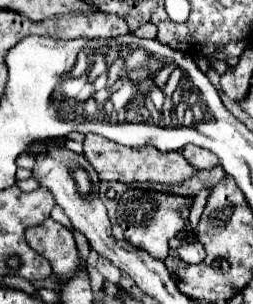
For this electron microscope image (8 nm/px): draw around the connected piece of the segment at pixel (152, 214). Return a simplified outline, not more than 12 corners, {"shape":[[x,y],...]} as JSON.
{"shape":[[127,189],[117,221],[131,245],[165,261],[193,197]]}

